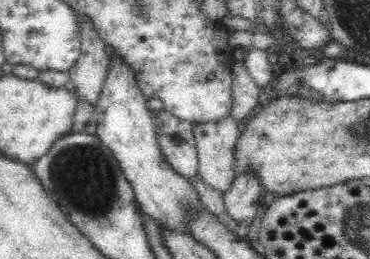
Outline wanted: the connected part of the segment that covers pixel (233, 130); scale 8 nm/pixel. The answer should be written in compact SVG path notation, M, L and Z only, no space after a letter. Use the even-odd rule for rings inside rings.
M230 116L218 123L193 127L199 157L199 174L202 182L212 191L223 195L235 180L235 145L241 125Z

